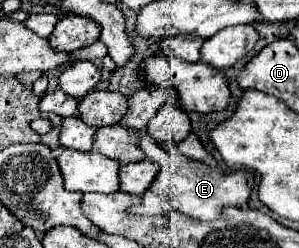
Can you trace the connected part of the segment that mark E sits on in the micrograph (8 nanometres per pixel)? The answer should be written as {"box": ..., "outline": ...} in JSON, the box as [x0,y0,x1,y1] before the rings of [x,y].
{"box":[130,130,254,220],"outline":[[[138,130],[138,146],[146,154],[150,162],[156,162],[160,166],[160,172],[156,174],[156,180],[142,196],[142,204],[130,208],[132,214],[142,216],[156,216],[170,210],[182,210],[184,214],[196,218],[196,220],[214,220],[224,206],[246,206],[248,196],[254,188],[254,174],[246,170],[236,172],[222,172],[220,168],[210,168],[204,162],[196,162],[178,150],[162,148],[158,140],[154,140],[146,130]]]}

